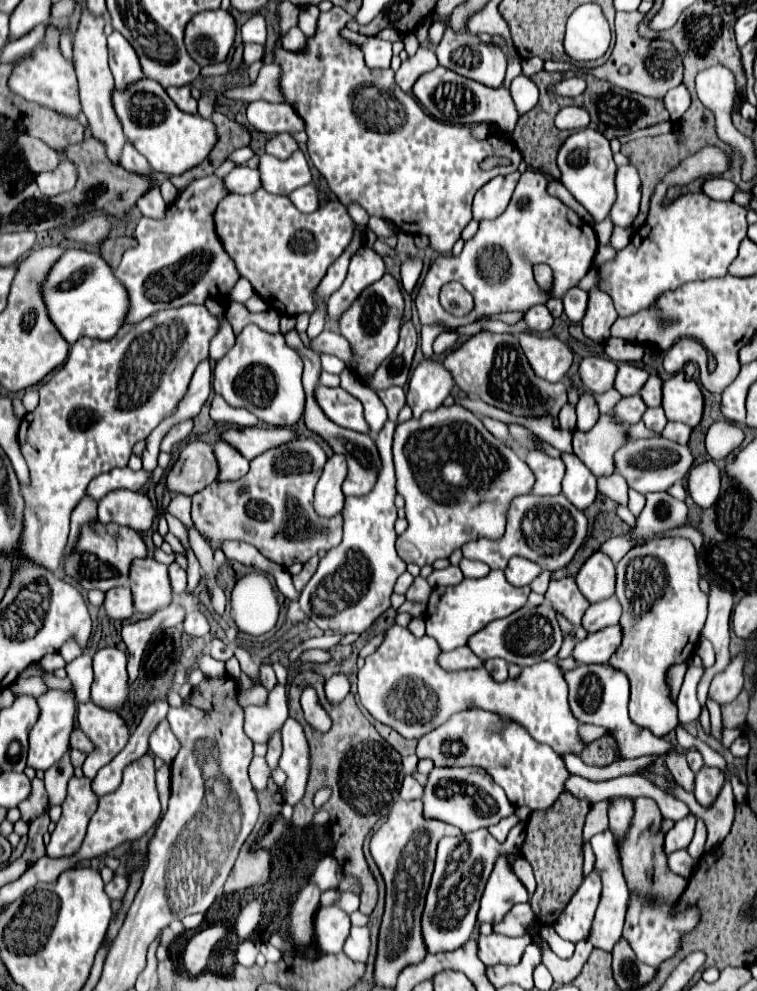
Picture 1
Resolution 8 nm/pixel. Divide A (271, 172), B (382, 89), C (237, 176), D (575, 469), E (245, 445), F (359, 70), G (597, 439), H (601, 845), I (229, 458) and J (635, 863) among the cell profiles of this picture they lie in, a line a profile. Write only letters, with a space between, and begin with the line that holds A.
A
B F
C
D
E
G
H
I
J

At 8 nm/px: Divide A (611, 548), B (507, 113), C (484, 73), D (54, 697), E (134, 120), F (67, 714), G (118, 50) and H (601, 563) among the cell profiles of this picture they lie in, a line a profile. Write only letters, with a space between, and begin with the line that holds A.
A
B
C
D F
E
G
H

